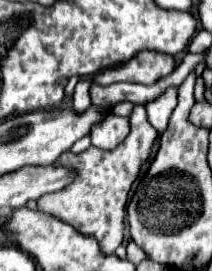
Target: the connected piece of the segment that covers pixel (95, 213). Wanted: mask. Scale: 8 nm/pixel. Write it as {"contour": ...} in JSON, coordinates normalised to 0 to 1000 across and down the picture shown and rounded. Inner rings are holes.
{"contour":[[[627,391],[608,458],[618,458],[618,487],[533,554],[467,554],[429,539],[382,568],[297,561],[250,613],[307,613],[335,635],[354,635],[344,672],[307,686],[297,701],[212,716],[175,738],[184,782],[212,782],[250,804],[297,812],[307,827],[344,834],[363,856],[439,863],[467,886],[486,930],[514,930],[514,937],[542,937],[552,908],[580,893],[590,790],[599,790],[590,753],[599,753],[608,701],[627,672],[656,657],[665,613],[703,590],[712,546],[750,502],[750,487],[693,443],[684,391]]]}

